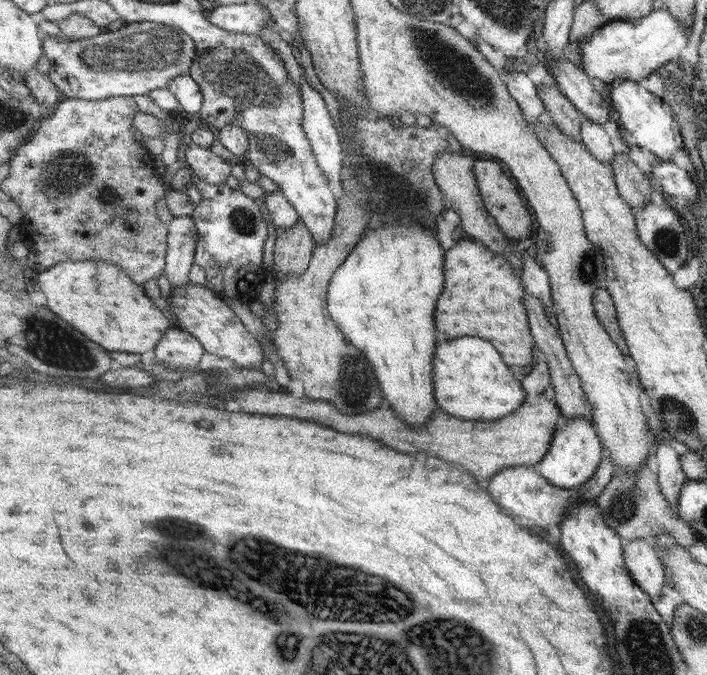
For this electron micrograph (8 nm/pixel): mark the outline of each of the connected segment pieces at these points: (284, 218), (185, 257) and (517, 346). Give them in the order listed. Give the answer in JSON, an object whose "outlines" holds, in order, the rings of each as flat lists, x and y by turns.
{"outlines":[[[281,190,264,193,265,196,260,202,276,229,291,228,299,222,300,216,298,210]],[[189,215,175,217,168,223,165,273,175,287,182,287,191,281,190,270,196,263,197,234,197,225]],[[461,240,447,252,447,290,443,292,443,298,439,298,435,320,447,338,487,338,489,342,495,342,509,366,529,366,535,363,537,350,533,350,535,340,531,336,523,298,525,288,509,260,495,254,482,242]]]}

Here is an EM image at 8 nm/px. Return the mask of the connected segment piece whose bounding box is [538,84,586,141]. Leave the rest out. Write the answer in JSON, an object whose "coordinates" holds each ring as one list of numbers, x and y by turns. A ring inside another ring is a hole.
{"coordinates":[[540,84,538,89,550,121,555,123,557,128,563,134,567,134,569,138,582,141,583,133,581,130,583,130,583,120,586,120,585,114,580,112,557,86]]}

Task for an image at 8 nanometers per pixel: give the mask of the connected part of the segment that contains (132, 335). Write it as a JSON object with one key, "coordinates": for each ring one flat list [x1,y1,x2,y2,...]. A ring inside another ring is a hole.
{"coordinates":[[98,260,59,262,39,273,37,281,47,298,47,307,107,350,131,354,155,351,166,330,172,326,158,301,149,298,145,288,115,263]]}

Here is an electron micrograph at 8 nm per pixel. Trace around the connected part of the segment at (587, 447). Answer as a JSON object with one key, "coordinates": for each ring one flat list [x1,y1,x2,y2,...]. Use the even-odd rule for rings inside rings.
{"coordinates":[[585,417,564,419,555,431,550,449,545,458,535,465,540,475,550,480,555,486,566,489,585,485,597,472,605,456,605,446,594,421]]}

